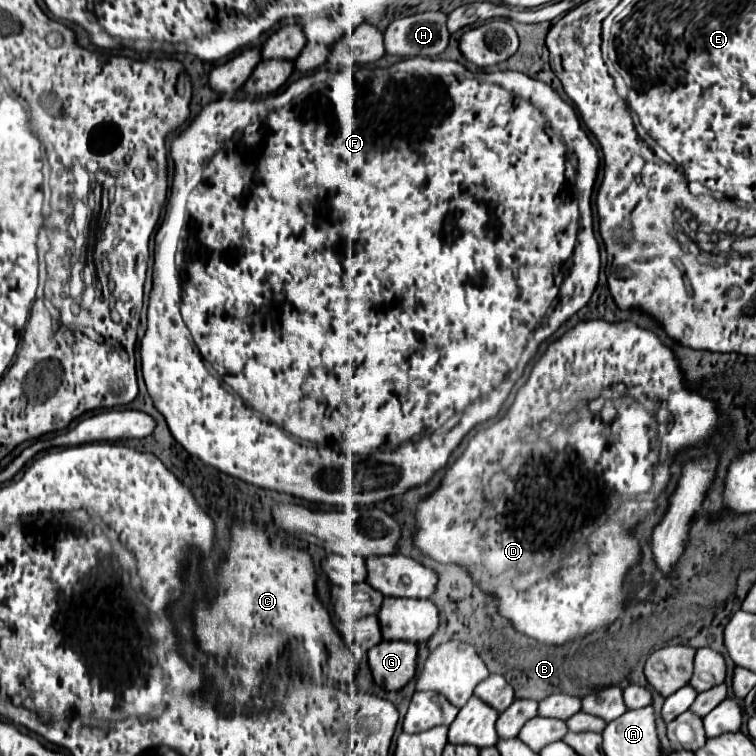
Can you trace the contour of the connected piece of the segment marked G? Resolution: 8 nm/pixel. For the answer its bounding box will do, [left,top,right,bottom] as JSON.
[367,640,417,690]

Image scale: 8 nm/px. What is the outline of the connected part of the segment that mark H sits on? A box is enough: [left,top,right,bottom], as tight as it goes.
[383,12,449,58]

